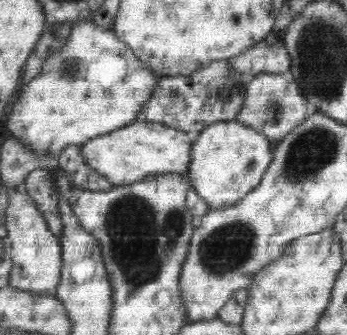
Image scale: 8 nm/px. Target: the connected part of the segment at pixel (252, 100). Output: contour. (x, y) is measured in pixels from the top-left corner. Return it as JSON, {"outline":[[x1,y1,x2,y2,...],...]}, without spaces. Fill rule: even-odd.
{"outline":[[290,71,279,74,258,74,255,76,248,85,246,91,246,98,242,103,242,109,238,111,238,115,234,117,234,120,246,126,256,128,256,130,262,132,268,140,273,143,278,143,286,134,290,133,288,127,272,127,272,123,276,123,276,111,272,113,272,109,282,109,282,107,288,107,288,105,276,105,276,103,294,103,292,107,292,129,296,127,296,117,300,115,300,123,302,123,309,116,309,107,307,100,302,97,298,85,295,83,293,75],[274,99,274,101,272,101],[278,99,278,101,276,101],[300,107,300,109,296,109]]}

